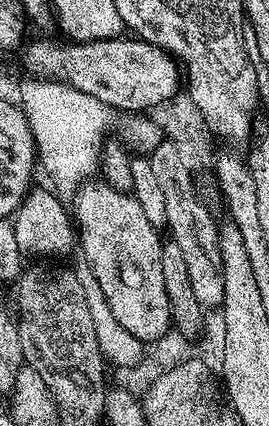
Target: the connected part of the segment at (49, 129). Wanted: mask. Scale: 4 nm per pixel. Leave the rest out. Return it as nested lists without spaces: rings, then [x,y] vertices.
[[[29,77],[21,85],[21,100],[30,132],[36,141],[36,156],[41,171],[48,173],[56,194],[72,196],[100,169],[100,147],[106,141],[104,126],[112,126],[118,118],[117,111],[78,92],[78,88],[50,78]]]

